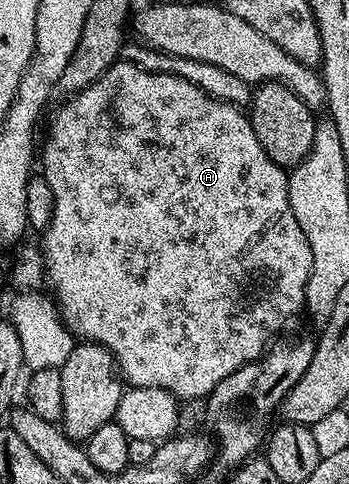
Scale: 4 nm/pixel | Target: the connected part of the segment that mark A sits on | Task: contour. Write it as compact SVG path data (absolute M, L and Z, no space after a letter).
M119 60L110 66L104 72L104 76L100 76L92 84L88 84L88 88L84 88L79 94L71 94L65 99L66 102L54 114L54 119L50 122L50 135L46 138L46 147L40 150L40 174L46 179L48 188L52 188L52 196L54 197L54 207L52 208L52 220L48 224L46 230L41 231L40 251L42 259L45 262L45 285L50 285L53 301L56 303L57 311L61 315L63 324L71 331L75 339L85 340L87 342L96 342L104 347L114 358L115 367L123 379L130 386L143 386L144 388L160 388L166 390L169 394L173 394L179 400L185 398L205 399L216 388L216 384L220 384L220 380L224 380L224 376L228 376L232 372L236 372L244 364L255 362L256 359L262 357L271 345L272 339L270 334L274 334L289 318L294 318L299 313L303 313L306 304L306 285L308 284L308 276L312 272L312 248L308 248L308 240L304 236L304 232L300 232L300 224L296 224L296 216L292 216L292 208L288 200L288 184L290 179L287 171L283 167L277 166L268 156L268 152L264 152L264 148L260 148L260 140L256 140L256 132L252 132L252 124L249 117L245 113L242 114L237 105L233 102L222 102L219 98L214 98L211 94L206 94L196 84L192 84L188 80L184 80L175 74L162 74L157 68L153 70L145 70L140 68L137 61Z

